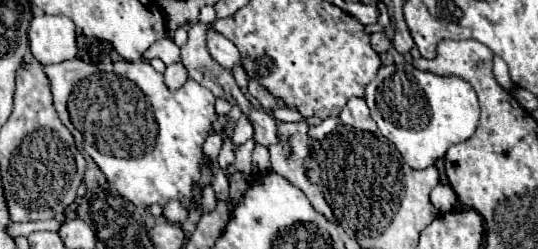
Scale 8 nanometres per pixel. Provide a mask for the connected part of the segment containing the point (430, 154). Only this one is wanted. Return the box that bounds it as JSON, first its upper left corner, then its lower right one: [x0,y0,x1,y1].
[364,64,480,170]

